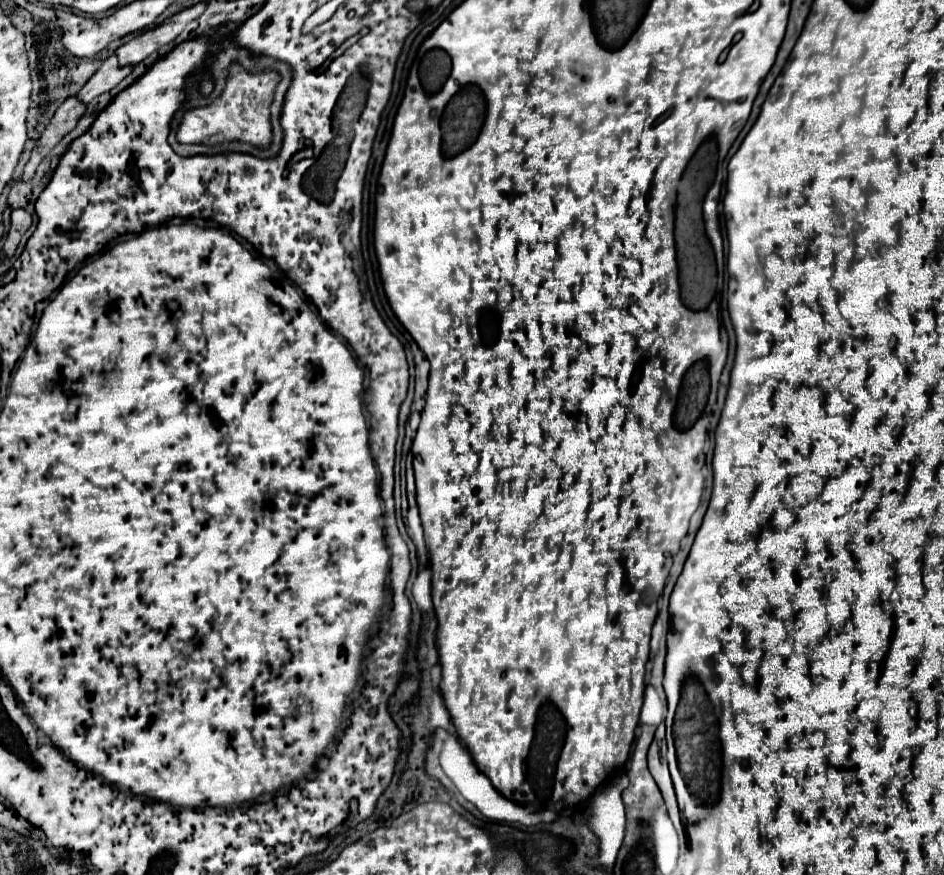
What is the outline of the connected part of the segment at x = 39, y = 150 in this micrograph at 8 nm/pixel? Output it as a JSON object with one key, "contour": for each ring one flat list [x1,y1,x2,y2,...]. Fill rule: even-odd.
{"contour":[[69,97,65,99,59,109,55,111,51,123,45,127,43,135,39,137,39,141,35,143,33,151,31,151,31,159,25,165,25,173,23,173,23,181,33,179,37,165,41,163,41,159,69,133,75,129,79,117,85,113,85,105,77,101,77,97]]}

